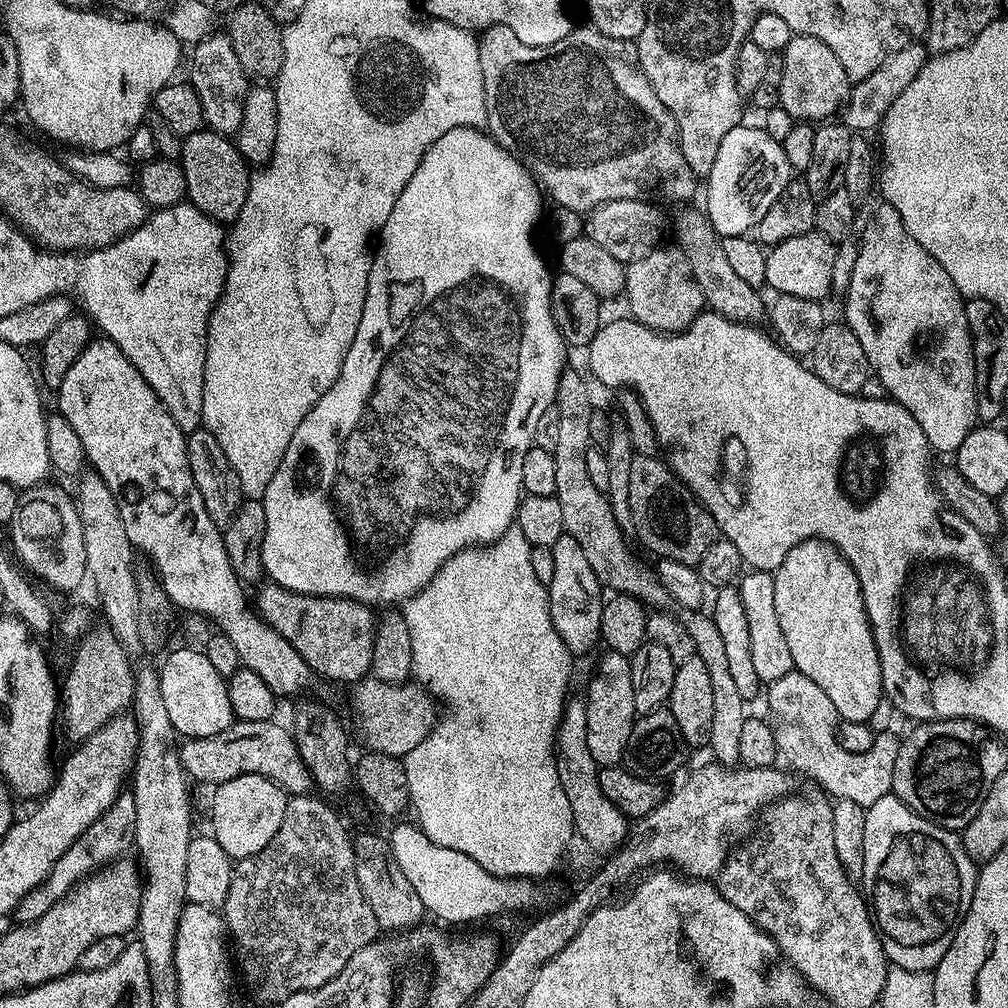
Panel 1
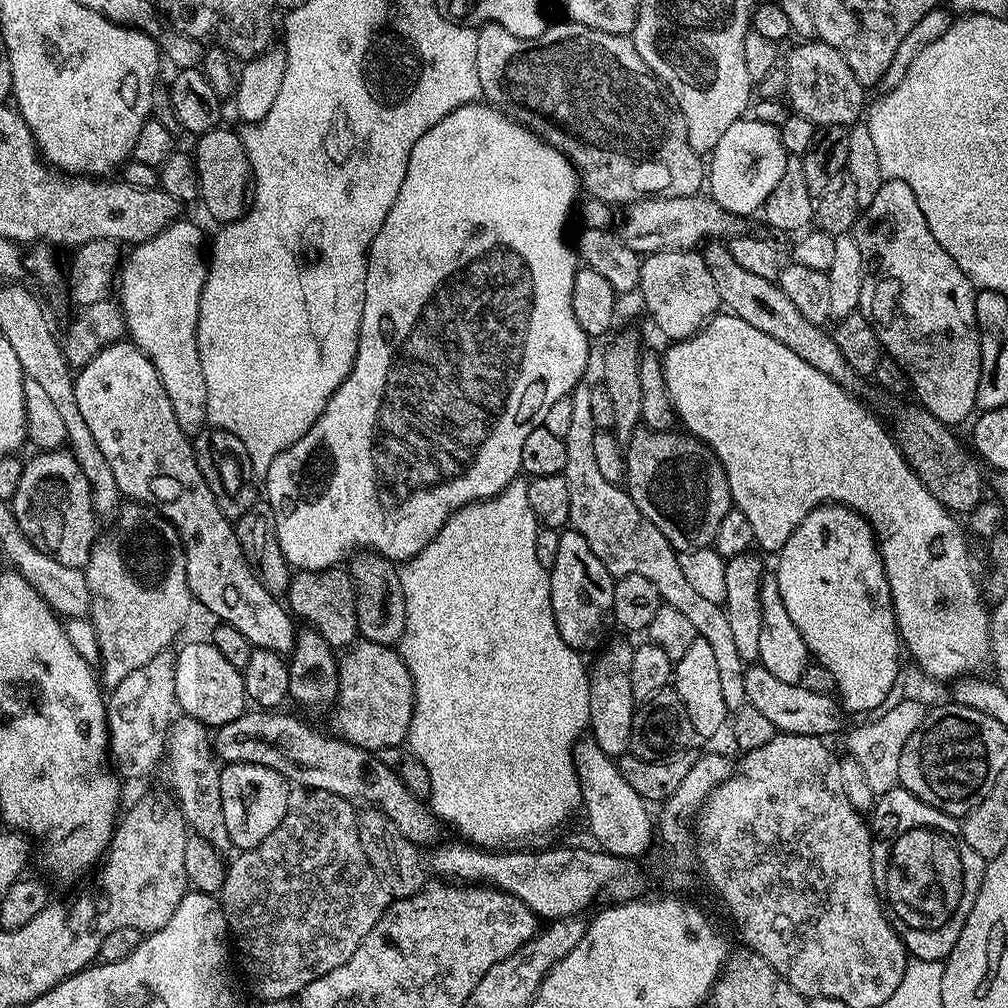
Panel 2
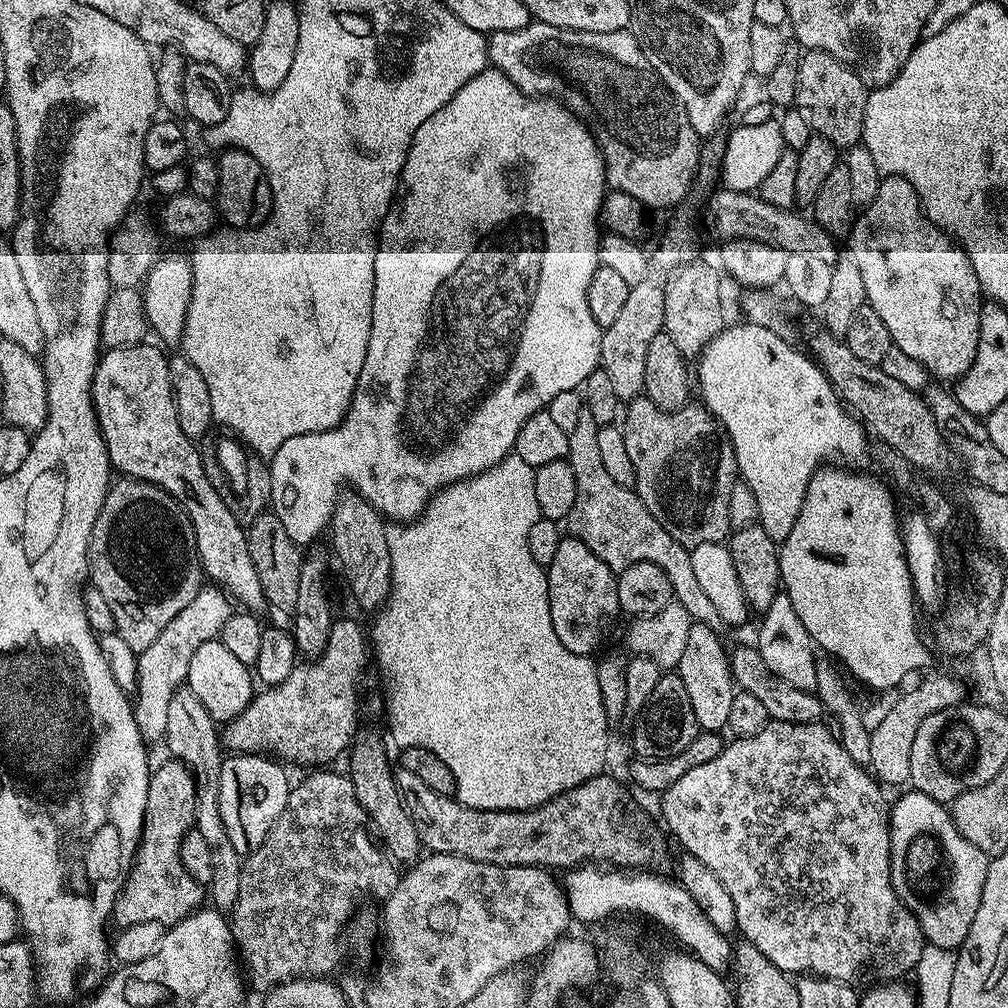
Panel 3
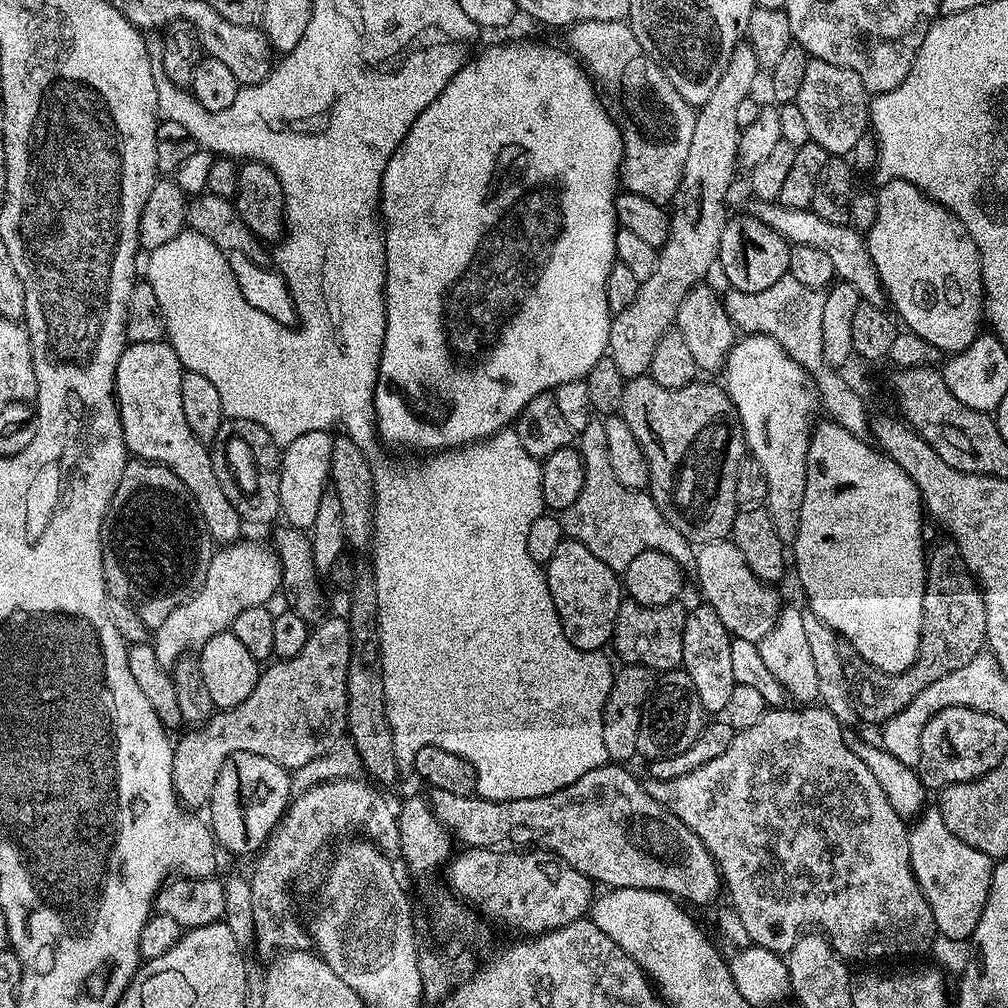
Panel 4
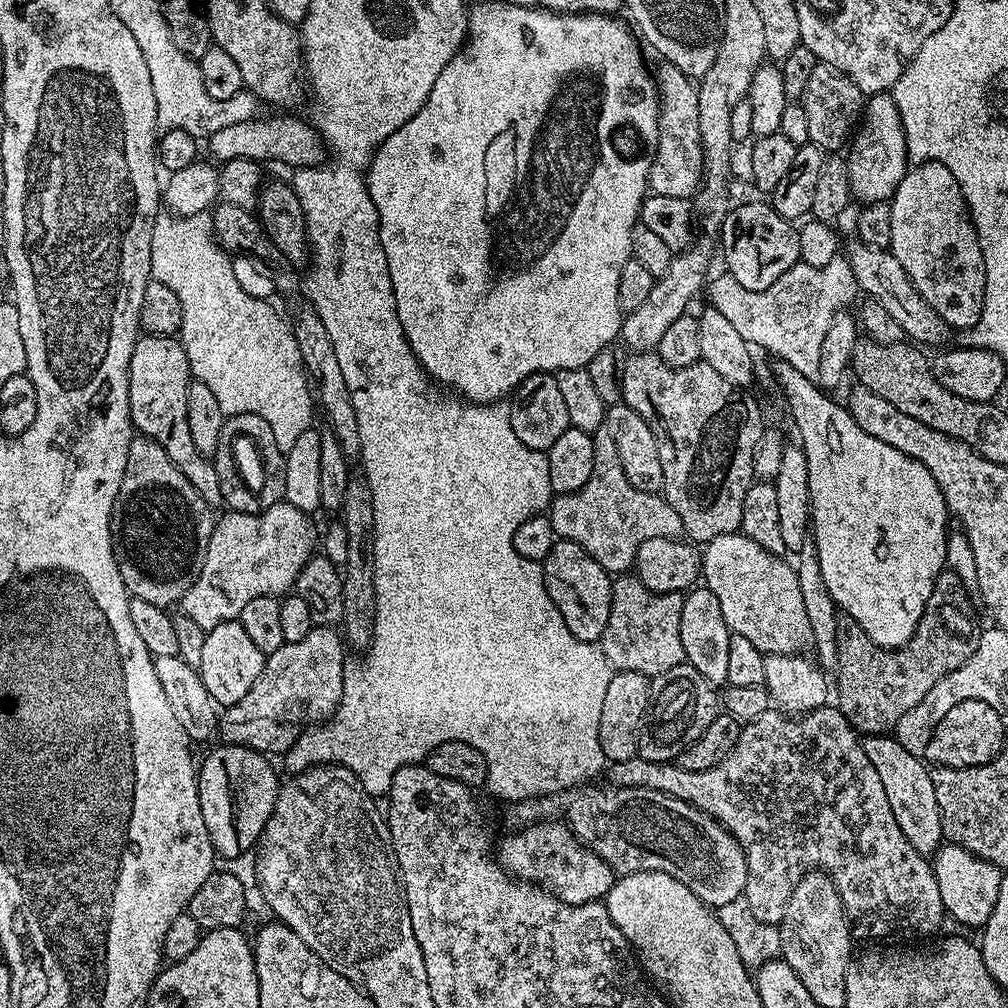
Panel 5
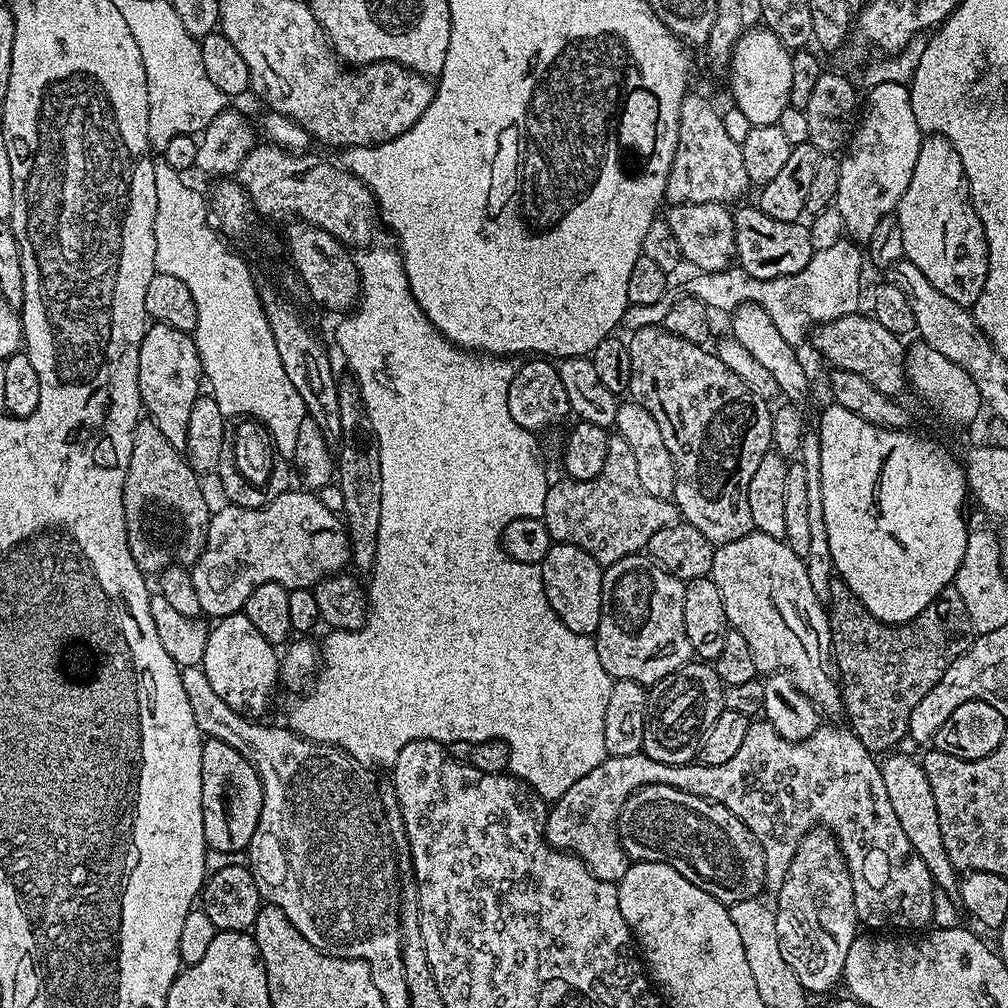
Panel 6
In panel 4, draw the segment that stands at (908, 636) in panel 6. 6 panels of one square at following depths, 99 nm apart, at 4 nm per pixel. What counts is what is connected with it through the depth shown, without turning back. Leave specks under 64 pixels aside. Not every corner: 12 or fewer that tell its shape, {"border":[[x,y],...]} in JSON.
{"border":[[956,541],[929,551],[916,660],[851,673],[883,726],[985,651],[986,606]]}

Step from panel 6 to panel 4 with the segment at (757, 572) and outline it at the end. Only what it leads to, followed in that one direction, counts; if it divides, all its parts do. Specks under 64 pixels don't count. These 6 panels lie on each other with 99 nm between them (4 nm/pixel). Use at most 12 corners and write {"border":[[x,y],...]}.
{"border":[[731,539],[699,545],[703,599],[759,642],[782,607]]}

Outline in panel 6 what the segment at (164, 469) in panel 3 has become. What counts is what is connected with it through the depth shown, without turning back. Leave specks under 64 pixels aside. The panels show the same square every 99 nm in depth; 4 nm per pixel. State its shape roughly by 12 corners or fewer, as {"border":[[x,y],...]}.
{"border":[[149,323],[138,350],[140,402],[170,446],[188,447],[202,395],[189,333]]}

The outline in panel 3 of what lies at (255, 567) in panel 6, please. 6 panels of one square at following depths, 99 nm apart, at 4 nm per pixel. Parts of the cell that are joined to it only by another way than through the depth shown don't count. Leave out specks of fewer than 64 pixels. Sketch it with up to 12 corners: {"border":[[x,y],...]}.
{"border":[[201,587],[139,653],[134,711],[145,741],[164,736],[190,658],[217,639],[233,601]]}

